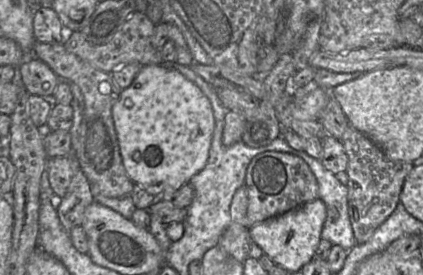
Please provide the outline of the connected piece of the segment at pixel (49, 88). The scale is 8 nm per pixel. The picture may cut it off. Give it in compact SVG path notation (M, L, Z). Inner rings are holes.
M38 57L19 66L23 83L31 94L39 96L53 95L59 76L52 68Z

